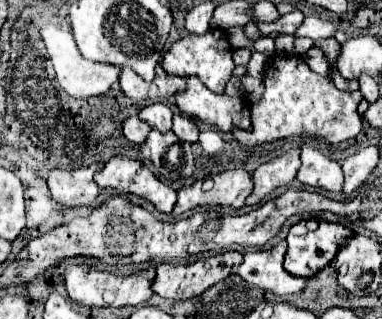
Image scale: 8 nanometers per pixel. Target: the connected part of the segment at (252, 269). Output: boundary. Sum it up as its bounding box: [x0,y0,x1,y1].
[233,241,305,297]

